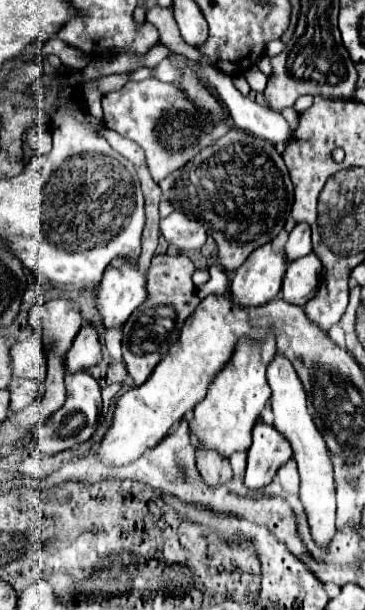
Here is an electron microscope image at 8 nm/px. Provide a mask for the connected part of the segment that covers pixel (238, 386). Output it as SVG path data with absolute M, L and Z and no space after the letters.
M241 340L237 344L235 354L227 362L227 366L213 378L207 396L195 406L193 420L189 420L189 434L197 438L197 444L203 450L213 450L223 458L229 458L235 452L249 450L251 430L271 396L271 388L265 378L265 368L269 366L273 356L273 340L265 344L249 344L249 340Z

